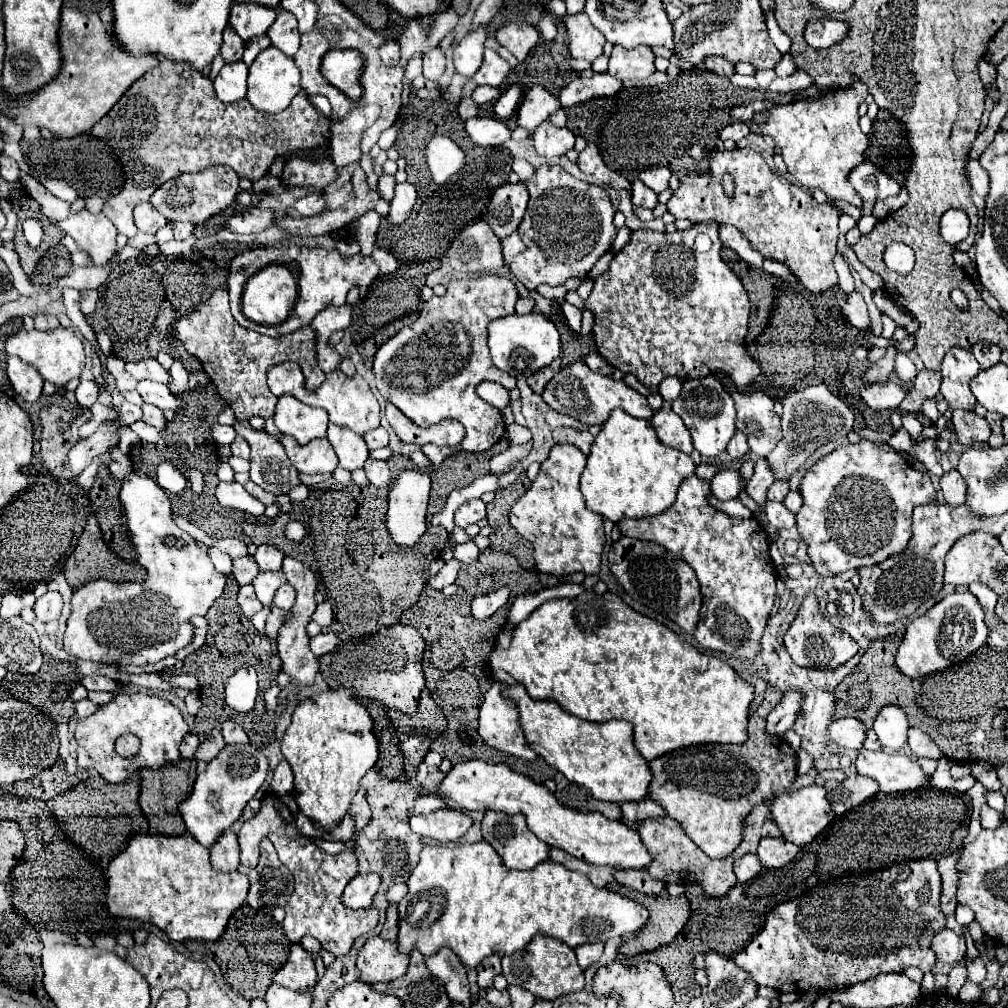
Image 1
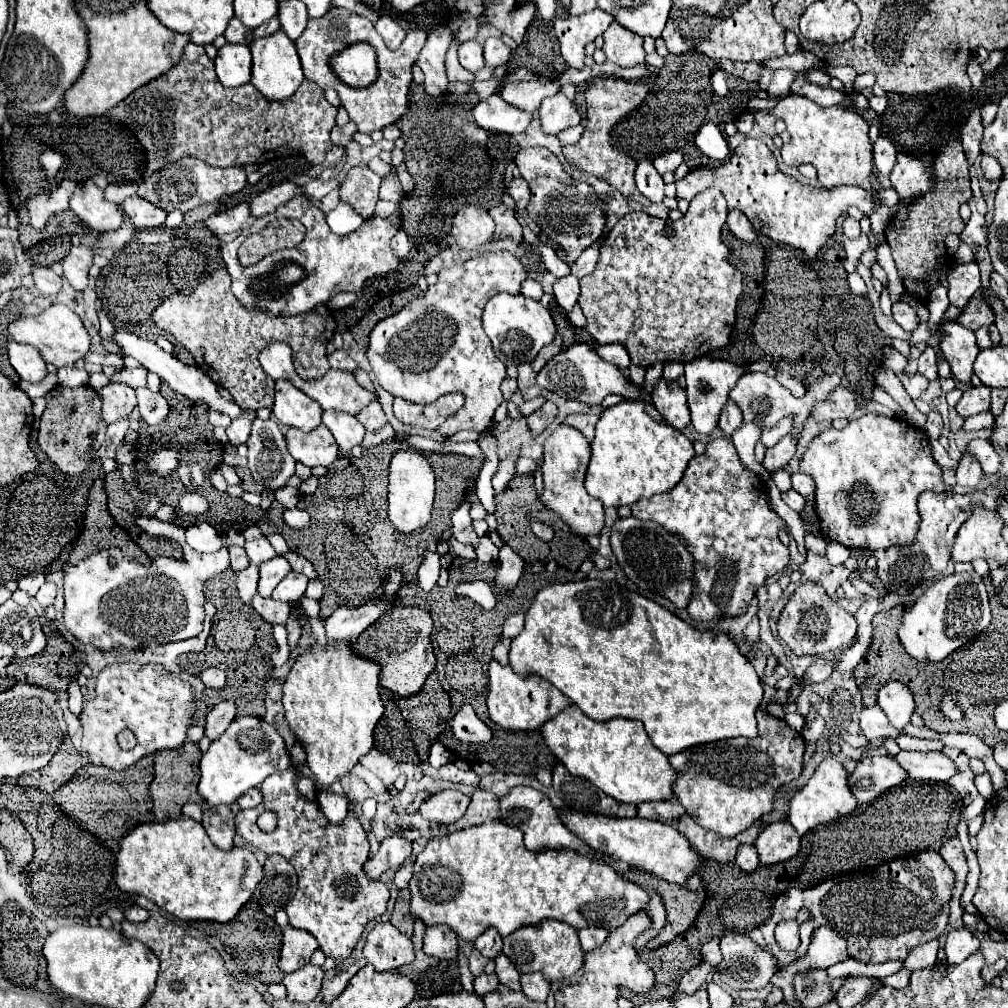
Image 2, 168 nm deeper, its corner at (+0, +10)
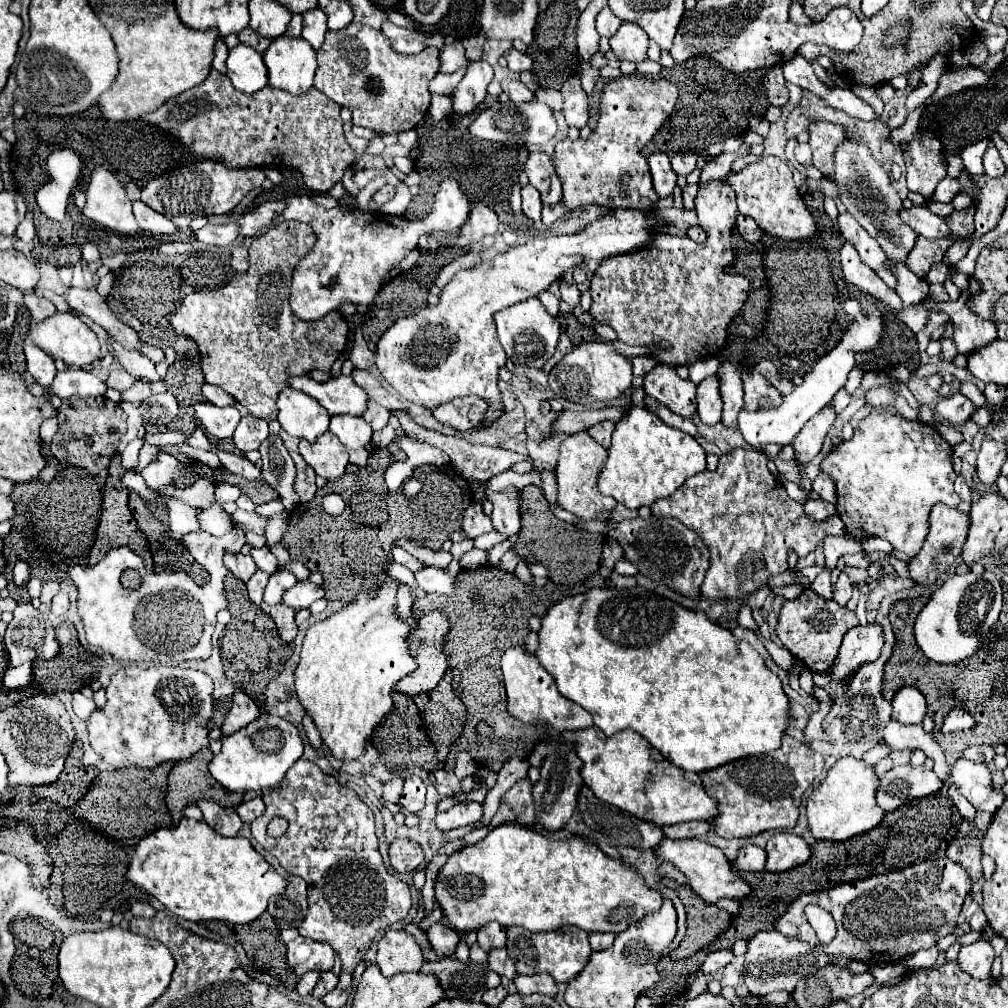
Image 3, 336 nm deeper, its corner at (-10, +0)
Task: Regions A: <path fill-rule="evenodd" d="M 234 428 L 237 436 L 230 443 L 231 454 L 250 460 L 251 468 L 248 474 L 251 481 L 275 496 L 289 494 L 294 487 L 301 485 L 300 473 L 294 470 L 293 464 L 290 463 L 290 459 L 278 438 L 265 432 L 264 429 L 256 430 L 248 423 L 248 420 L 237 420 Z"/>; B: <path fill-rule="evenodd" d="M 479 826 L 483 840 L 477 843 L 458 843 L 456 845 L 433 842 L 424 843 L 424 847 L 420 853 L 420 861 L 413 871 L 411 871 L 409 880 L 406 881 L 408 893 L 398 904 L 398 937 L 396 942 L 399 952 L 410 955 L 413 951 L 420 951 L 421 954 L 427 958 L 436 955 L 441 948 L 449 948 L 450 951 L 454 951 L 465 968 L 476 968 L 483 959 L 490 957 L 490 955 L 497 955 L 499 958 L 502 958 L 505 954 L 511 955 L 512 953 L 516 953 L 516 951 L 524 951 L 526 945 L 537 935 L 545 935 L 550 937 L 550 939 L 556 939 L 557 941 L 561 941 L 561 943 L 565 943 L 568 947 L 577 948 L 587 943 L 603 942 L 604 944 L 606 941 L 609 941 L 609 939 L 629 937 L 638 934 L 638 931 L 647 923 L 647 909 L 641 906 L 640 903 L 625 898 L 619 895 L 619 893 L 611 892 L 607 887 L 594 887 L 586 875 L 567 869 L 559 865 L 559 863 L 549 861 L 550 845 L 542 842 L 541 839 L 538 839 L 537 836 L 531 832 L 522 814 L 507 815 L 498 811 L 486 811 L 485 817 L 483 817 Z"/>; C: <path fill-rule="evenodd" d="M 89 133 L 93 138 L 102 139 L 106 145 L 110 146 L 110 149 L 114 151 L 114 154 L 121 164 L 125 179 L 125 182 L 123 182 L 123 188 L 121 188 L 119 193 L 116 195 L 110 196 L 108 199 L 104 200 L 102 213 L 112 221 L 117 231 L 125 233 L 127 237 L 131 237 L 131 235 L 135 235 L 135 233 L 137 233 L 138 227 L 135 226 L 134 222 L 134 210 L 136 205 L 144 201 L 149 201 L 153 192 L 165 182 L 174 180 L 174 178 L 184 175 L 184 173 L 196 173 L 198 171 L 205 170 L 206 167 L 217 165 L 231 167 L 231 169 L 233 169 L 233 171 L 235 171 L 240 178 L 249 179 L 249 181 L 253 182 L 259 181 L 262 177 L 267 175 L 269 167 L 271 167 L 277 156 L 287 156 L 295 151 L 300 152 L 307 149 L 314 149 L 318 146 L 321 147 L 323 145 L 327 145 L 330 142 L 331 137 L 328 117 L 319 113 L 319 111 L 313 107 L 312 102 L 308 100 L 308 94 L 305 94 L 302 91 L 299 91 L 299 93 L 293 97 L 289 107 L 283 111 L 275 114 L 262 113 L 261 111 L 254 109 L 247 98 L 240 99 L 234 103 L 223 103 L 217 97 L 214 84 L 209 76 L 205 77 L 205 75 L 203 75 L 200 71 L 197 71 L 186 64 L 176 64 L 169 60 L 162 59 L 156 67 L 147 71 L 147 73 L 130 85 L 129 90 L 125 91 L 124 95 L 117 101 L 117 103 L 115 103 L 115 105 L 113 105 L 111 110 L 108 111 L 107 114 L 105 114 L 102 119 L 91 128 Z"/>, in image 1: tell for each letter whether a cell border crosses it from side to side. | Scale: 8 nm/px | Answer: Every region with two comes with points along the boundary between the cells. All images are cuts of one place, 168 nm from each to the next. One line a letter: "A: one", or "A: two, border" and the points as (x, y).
A: two, border (237, 435), (243, 437), (248, 443), (250, 459)
B: two, border (483, 840), (498, 854), (506, 868), (529, 869), (543, 860), (548, 860)
C: one

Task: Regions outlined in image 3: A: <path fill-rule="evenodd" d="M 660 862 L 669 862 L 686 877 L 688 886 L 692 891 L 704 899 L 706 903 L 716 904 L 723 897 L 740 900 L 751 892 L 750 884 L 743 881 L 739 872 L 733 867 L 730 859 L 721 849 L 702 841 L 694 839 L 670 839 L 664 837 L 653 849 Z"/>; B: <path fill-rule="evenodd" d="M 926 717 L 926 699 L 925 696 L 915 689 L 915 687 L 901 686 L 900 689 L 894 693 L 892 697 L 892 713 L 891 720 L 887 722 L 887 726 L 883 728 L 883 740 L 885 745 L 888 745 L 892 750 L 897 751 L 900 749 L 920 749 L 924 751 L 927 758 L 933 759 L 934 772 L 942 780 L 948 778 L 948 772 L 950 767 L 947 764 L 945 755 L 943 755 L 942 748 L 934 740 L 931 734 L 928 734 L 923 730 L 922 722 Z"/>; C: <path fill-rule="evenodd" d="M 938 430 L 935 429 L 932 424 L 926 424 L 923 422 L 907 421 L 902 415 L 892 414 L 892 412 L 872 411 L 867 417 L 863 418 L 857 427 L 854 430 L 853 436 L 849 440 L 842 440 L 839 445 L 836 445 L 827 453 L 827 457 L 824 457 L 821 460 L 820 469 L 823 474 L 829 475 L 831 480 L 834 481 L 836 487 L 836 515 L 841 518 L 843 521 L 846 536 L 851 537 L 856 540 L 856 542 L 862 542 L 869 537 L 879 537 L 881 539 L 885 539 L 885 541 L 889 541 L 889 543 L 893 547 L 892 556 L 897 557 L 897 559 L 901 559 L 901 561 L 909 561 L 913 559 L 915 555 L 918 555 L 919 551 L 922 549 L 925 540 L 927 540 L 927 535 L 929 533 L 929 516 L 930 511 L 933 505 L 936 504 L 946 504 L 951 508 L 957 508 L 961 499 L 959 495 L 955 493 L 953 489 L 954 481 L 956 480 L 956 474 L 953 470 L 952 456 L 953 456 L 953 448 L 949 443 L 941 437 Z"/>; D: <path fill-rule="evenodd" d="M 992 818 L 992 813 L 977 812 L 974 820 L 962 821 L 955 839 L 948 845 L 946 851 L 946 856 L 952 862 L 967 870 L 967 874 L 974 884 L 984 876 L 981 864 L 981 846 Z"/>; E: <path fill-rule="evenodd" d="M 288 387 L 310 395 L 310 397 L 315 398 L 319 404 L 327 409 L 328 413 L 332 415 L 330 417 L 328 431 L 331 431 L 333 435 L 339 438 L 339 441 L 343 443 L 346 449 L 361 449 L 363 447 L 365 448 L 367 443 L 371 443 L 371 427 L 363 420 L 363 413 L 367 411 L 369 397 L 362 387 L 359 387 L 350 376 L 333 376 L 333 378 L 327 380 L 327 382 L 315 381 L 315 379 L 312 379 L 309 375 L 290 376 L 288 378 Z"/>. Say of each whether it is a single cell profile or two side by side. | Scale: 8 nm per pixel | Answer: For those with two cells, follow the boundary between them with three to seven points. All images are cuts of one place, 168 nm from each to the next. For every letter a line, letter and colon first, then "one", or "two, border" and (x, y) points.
A: one
B: two, border (892, 719), (898, 720), (903, 724), (921, 724)
C: one
D: one
E: two, border (332, 416), (338, 414), (362, 416)

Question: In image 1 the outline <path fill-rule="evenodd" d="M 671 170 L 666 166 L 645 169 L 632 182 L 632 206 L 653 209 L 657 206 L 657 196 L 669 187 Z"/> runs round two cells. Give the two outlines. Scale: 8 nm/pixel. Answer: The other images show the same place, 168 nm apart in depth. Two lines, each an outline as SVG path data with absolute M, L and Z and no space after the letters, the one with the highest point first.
M666 166L645 169L638 175L638 179L645 183L645 186L655 191L655 193L663 193L669 187L669 179L671 178L671 170Z
M638 178L632 182L631 195L632 206L653 209L658 204L658 193L649 189L649 187L645 186L645 183L641 182Z

